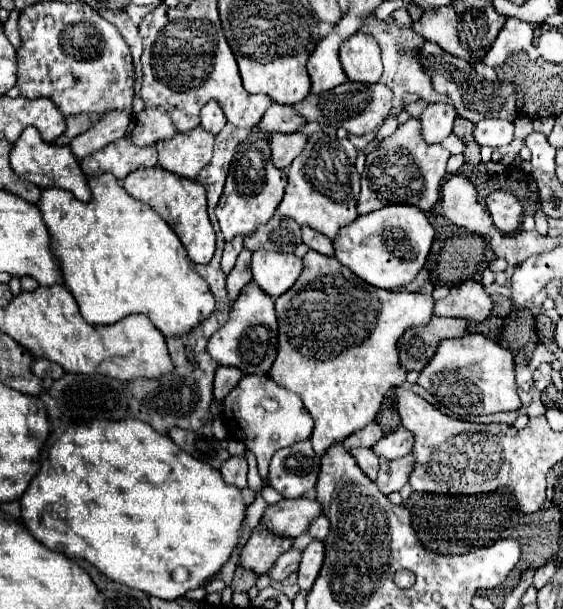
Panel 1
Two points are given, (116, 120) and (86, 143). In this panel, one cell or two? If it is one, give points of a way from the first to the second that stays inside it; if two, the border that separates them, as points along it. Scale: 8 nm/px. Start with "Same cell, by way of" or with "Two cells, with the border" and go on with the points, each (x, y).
Same cell, by way of (98, 132)

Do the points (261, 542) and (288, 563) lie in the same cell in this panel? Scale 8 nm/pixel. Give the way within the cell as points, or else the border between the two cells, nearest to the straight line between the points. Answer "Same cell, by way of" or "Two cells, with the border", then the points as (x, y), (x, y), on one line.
Two cells, with the border (269, 574), (270, 569), (276, 564), (278, 557), (292, 548)

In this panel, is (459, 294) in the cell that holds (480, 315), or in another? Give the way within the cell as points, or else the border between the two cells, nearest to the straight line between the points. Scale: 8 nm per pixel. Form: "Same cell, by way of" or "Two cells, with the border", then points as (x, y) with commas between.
Same cell, by way of (468, 303)

